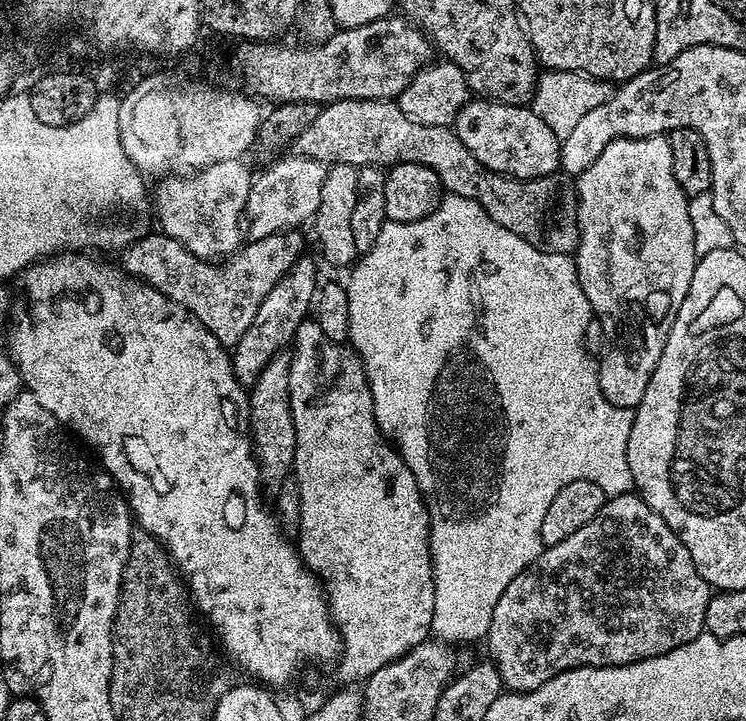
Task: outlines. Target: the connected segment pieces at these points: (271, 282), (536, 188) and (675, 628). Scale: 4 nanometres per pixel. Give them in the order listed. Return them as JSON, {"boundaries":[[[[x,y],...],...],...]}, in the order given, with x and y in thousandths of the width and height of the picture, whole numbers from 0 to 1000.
{"boundaries":[[[[397,319],[369,322],[350,333],[338,333],[294,363],[255,352],[233,330],[218,325],[194,325],[165,345],[164,370],[177,383],[194,388],[235,422],[256,433],[302,480],[315,480],[340,447],[351,413],[403,359],[408,333]]],[[[449,139],[445,144],[430,148],[426,164],[399,186],[399,191],[389,201],[390,209],[398,216],[409,216],[417,222],[426,222],[436,230],[446,227],[473,227],[477,234],[489,233],[492,227],[505,230],[524,230],[555,225],[582,236],[587,241],[590,255],[597,268],[618,272],[630,280],[641,280],[662,308],[678,313],[694,330],[710,336],[728,350],[752,350],[768,354],[777,334],[777,312],[773,308],[773,275],[768,248],[755,241],[741,241],[727,247],[689,247],[674,244],[670,239],[657,236],[625,208],[621,197],[611,190],[610,182],[601,175],[566,175],[566,169],[555,169],[539,158],[535,143],[525,139]]],[[[846,681],[832,688],[814,689],[807,707],[802,707],[802,713],[791,725],[780,730],[780,735],[771,741],[764,741],[759,752],[748,752],[731,760],[714,782],[701,788],[694,802],[689,802],[689,807],[684,807],[678,818],[673,818],[673,829],[668,829],[668,840],[662,840],[662,857],[657,857],[651,895],[654,893],[654,904],[660,908],[655,910],[658,920],[664,921],[670,936],[672,950],[684,960],[709,960],[721,957],[721,951],[737,946],[737,940],[765,926],[816,926],[830,921],[849,921],[857,915],[877,913],[882,907],[893,907],[909,896],[920,896],[920,890],[930,890],[930,885],[936,885],[938,878],[945,875],[946,840],[956,825],[956,817],[941,802],[941,796],[936,796],[930,774],[925,774],[925,763],[914,757],[903,735],[898,735],[898,730],[887,724],[882,712],[857,685]]]]}

